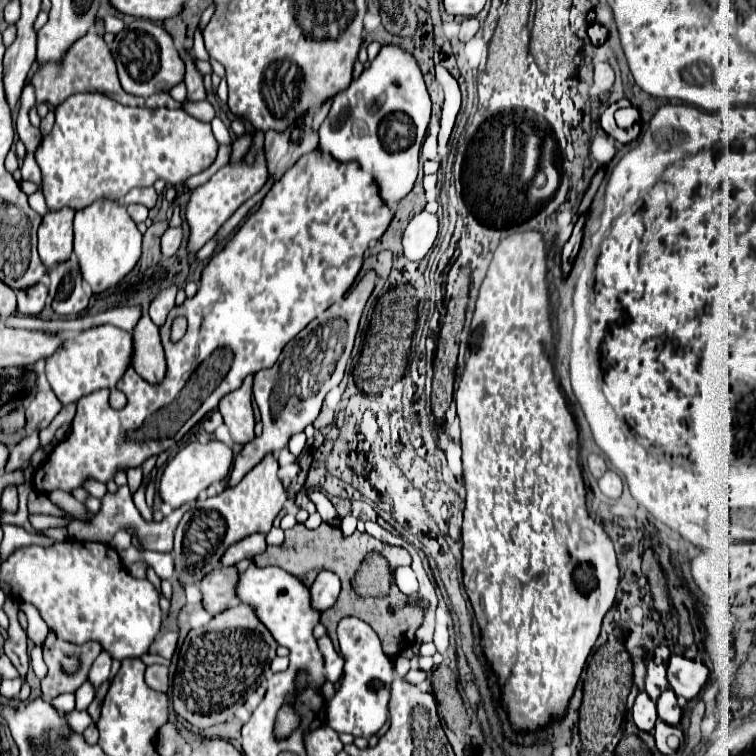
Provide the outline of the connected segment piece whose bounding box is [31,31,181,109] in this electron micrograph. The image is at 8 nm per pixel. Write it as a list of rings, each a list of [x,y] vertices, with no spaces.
[[[89,31],[87,35],[83,35],[81,39],[77,39],[67,49],[67,53],[65,53],[65,57],[63,57],[61,63],[43,63],[43,65],[39,65],[39,69],[31,77],[31,85],[35,89],[37,103],[47,101],[53,107],[57,107],[59,103],[63,103],[67,97],[71,97],[75,93],[85,93],[85,91],[103,93],[103,95],[111,97],[113,101],[117,101],[121,105],[131,105],[131,107],[147,107],[147,109],[157,109],[157,107],[177,109],[177,107],[181,107],[181,103],[173,101],[169,93],[153,95],[149,99],[143,99],[143,97],[135,97],[135,95],[125,93],[123,87],[121,87],[121,83],[119,83],[119,77],[117,77],[117,69],[115,69],[113,55],[111,55],[109,47],[105,45],[103,37],[97,35],[95,31]]]

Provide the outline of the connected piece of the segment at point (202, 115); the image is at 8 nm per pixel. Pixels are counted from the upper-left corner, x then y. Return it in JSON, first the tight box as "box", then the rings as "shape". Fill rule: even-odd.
{"box":[181,101,215,121],"shape":[[[185,101],[185,105],[181,107],[187,115],[195,117],[195,119],[201,119],[201,121],[211,121],[215,117],[215,109],[209,101],[197,101],[197,103],[191,103],[191,101]]]}

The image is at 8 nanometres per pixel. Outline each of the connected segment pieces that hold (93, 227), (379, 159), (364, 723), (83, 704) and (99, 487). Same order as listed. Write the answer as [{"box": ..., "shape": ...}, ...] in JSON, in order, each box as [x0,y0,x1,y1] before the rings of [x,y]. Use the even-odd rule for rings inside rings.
[{"box":[73,199,141,293],"shape":[[[97,199],[89,207],[79,209],[74,216],[73,230],[73,252],[79,259],[83,279],[93,293],[103,293],[105,289],[115,287],[141,257],[141,233],[135,221],[129,217],[125,205],[111,199]]]},{"box":[319,43,431,205],"shape":[[[387,43],[381,45],[379,55],[371,61],[369,69],[365,69],[357,79],[353,79],[347,89],[335,95],[331,111],[319,127],[319,139],[321,139],[319,147],[323,151],[329,151],[337,161],[357,159],[363,171],[379,183],[381,197],[389,205],[395,205],[401,197],[405,197],[413,189],[413,183],[417,179],[419,149],[425,139],[429,115],[431,115],[431,99],[415,57],[403,47]],[[395,111],[409,115],[411,121],[415,123],[415,141],[407,149],[391,153],[379,141],[377,127],[385,115]]]},{"box":[327,617,393,737],"shape":[[[345,617],[337,627],[339,655],[345,661],[341,685],[333,699],[327,701],[327,725],[337,733],[351,733],[361,737],[375,735],[387,721],[389,687],[393,679],[393,667],[389,657],[381,651],[377,633],[357,617]]]},{"box":[76,681,95,710],"shape":[[[86,681],[76,692],[76,709],[77,710],[84,710],[86,709],[92,700],[94,699],[95,690],[93,685]]]},{"box":[83,479,107,498],"shape":[[[88,479],[83,485],[83,488],[87,490],[87,492],[96,498],[103,498],[105,493],[107,493],[107,487],[105,484],[96,481],[94,479]]]}]

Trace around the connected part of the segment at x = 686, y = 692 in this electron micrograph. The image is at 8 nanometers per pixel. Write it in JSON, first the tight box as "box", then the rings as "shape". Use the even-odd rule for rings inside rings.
{"box":[667,655,709,699],"shape":[[[671,655],[667,661],[667,681],[677,697],[693,699],[707,683],[709,671],[701,661],[691,661],[681,655]]]}

